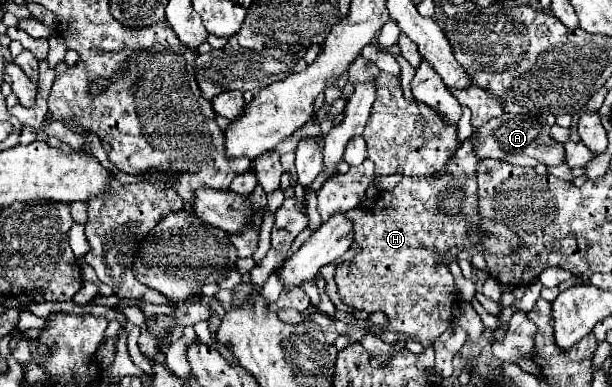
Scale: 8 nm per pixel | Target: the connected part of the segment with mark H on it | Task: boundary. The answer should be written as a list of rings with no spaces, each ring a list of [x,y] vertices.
[[[468,138],[468,140],[456,150],[456,154],[452,156],[450,166],[448,166],[448,172],[446,172],[442,178],[402,178],[400,184],[398,184],[394,190],[380,194],[380,198],[376,200],[376,204],[374,204],[370,210],[368,210],[368,208],[366,208],[366,210],[354,208],[354,210],[348,212],[348,218],[354,222],[354,236],[356,236],[352,248],[354,248],[354,250],[360,250],[360,252],[356,254],[356,258],[354,258],[350,264],[340,264],[340,266],[336,268],[334,280],[336,280],[336,284],[338,284],[340,298],[342,298],[344,304],[348,304],[348,306],[352,306],[352,308],[356,308],[356,310],[364,310],[364,312],[368,312],[368,314],[372,314],[372,312],[384,312],[384,314],[388,316],[388,326],[386,326],[386,328],[374,328],[374,330],[372,330],[374,336],[380,336],[380,334],[386,332],[386,330],[394,330],[394,332],[402,332],[402,334],[406,334],[408,338],[414,338],[414,340],[422,342],[422,340],[436,340],[442,332],[446,332],[446,330],[452,326],[452,304],[454,304],[454,300],[456,300],[456,286],[454,286],[454,276],[452,276],[450,270],[448,270],[448,264],[438,262],[438,256],[440,256],[442,252],[456,256],[452,250],[458,250],[458,252],[460,252],[460,250],[464,250],[464,248],[478,248],[478,246],[472,246],[472,242],[468,240],[466,222],[474,222],[474,224],[481,223],[481,226],[486,226],[486,228],[489,226],[489,230],[492,228],[492,224],[498,224],[497,221],[478,218],[476,166],[478,166],[478,160],[476,160],[476,154],[472,152],[472,144],[470,144],[470,138]]]

